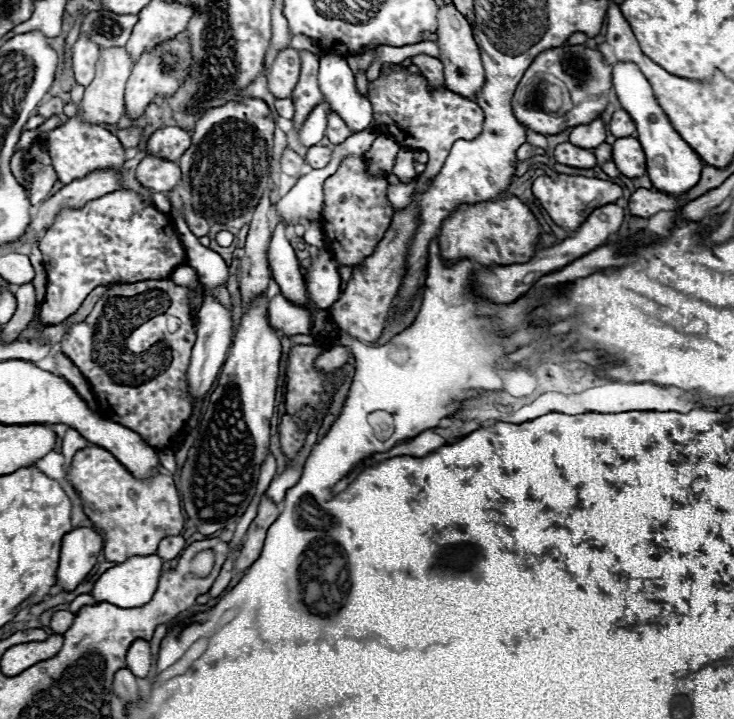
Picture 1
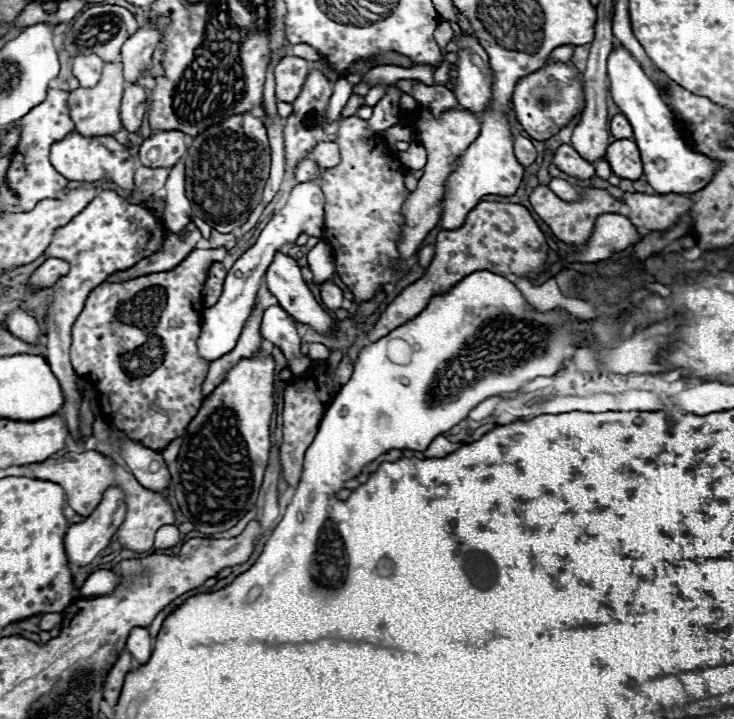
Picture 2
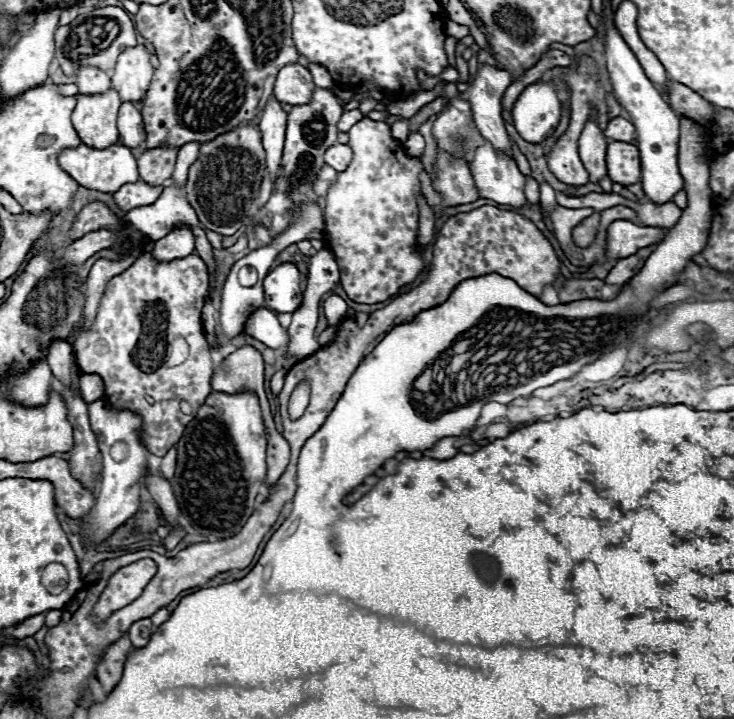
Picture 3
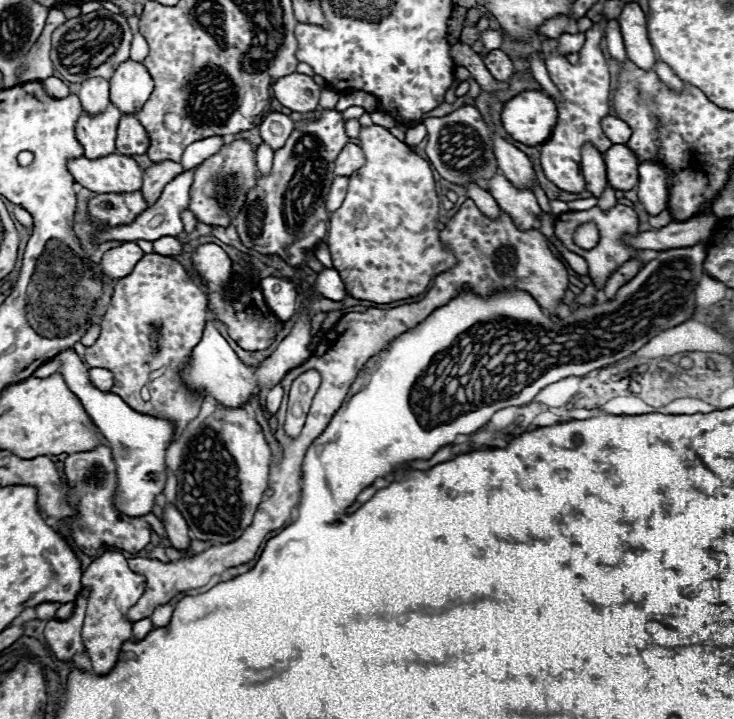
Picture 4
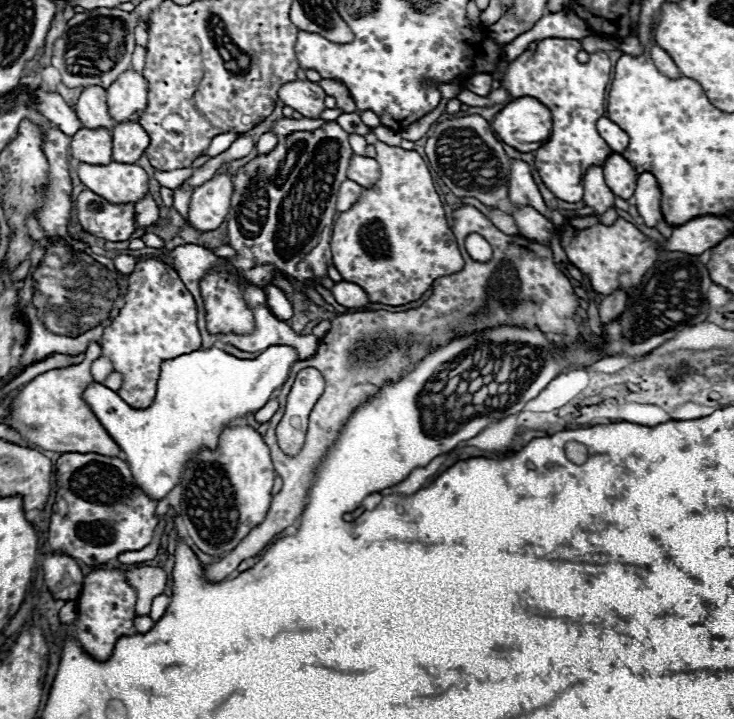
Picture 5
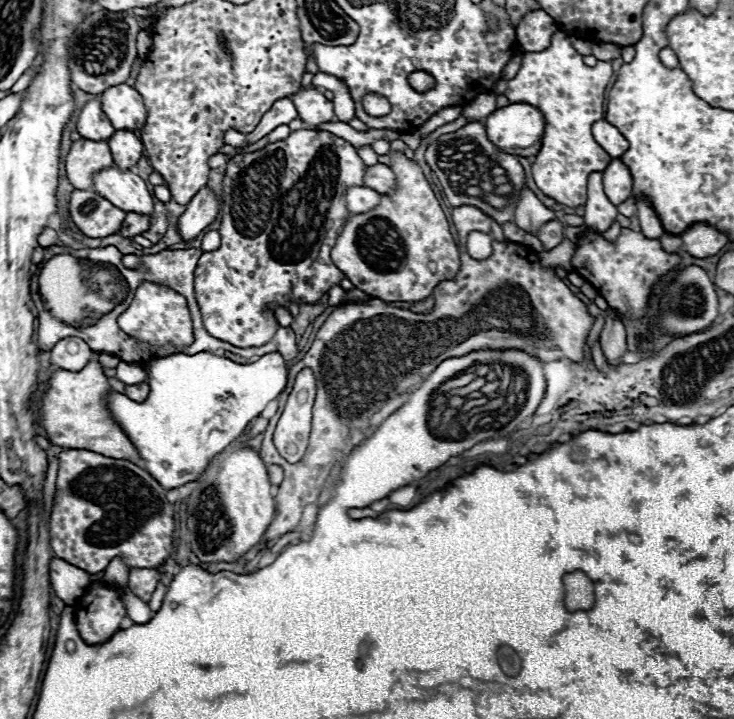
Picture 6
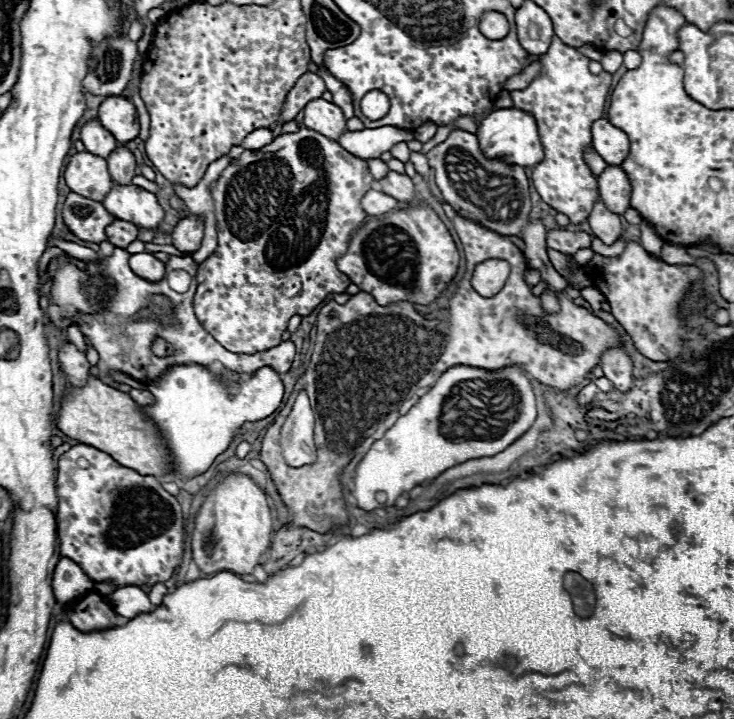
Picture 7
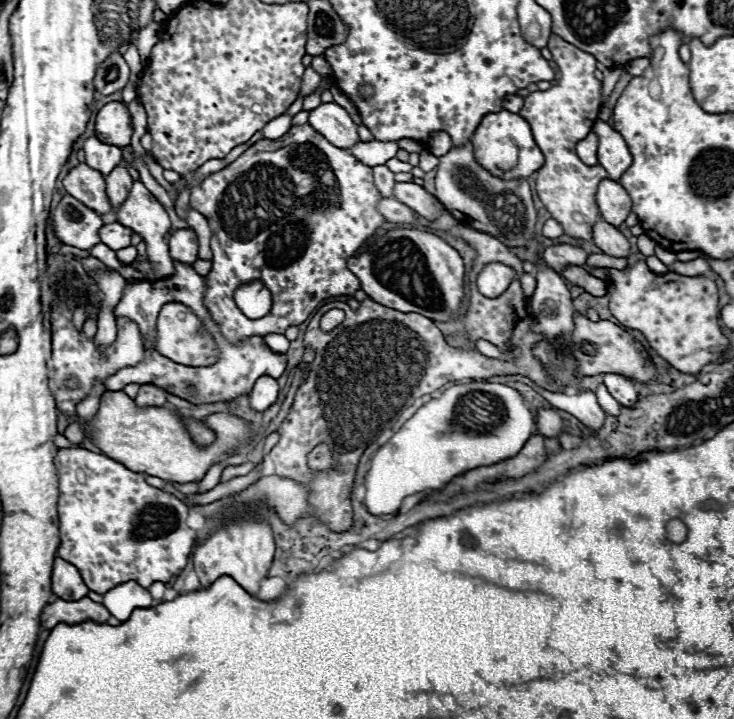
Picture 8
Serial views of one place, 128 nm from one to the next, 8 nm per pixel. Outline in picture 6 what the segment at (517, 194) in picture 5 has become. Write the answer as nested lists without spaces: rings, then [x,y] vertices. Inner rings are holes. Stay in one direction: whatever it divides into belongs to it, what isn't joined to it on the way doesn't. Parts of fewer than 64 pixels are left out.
[[[524,186],[522,194],[520,194],[520,200],[518,200],[518,206],[516,206],[516,224],[520,228],[524,228],[526,232],[536,234],[538,228],[544,222],[550,222],[550,220],[558,220],[558,218],[554,216],[554,212],[550,208],[546,208],[534,196],[534,192],[528,186]]]

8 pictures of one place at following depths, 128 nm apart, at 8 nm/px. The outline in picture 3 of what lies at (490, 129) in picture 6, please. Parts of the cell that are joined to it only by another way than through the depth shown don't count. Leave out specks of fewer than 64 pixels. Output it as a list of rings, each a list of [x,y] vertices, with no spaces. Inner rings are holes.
[[[538,80],[528,84],[512,108],[516,130],[524,140],[532,144],[544,142],[558,126],[560,116],[562,100],[558,98],[558,88],[554,82]]]

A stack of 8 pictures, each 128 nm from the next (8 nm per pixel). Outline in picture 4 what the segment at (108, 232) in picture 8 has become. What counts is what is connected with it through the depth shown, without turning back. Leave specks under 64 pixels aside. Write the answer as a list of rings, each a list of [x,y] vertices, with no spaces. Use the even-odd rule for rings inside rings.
[[[164,160],[160,164],[152,162],[144,170],[142,194],[148,200],[148,206],[152,206],[158,200],[164,184],[168,184],[168,180],[172,180],[172,176],[178,176],[180,172],[182,172],[182,166],[178,162],[172,162],[172,160]]]

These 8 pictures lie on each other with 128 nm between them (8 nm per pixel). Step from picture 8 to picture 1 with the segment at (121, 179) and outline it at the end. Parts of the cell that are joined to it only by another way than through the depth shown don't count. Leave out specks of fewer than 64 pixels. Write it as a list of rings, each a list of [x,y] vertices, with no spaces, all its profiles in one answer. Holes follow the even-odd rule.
[[[176,36],[172,40],[160,42],[156,48],[142,52],[142,56],[136,60],[132,74],[126,84],[126,112],[132,118],[138,118],[144,108],[154,102],[158,96],[168,98],[172,92],[180,90],[180,84],[188,76],[188,68],[192,64],[192,54],[190,54],[190,44],[186,36]]]

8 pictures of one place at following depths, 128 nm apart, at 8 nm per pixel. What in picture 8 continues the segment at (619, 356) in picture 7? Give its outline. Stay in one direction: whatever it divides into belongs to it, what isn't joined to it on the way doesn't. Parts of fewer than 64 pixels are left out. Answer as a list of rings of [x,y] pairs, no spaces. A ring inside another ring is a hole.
[[[608,374],[604,376],[604,384],[608,392],[626,408],[632,408],[634,402],[638,400],[638,384],[634,380],[628,380],[626,376]]]

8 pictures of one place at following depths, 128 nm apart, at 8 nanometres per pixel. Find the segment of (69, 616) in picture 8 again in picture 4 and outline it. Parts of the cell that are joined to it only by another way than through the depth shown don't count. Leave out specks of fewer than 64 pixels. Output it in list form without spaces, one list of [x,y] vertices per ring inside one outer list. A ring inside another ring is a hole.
[[[104,552],[84,572],[82,586],[90,588],[88,610],[86,610],[86,620],[82,628],[82,640],[92,660],[94,674],[104,676],[114,670],[122,644],[132,640],[132,622],[126,620],[126,612],[142,596],[146,588],[146,580],[144,580],[144,574],[132,572],[128,568],[126,558],[120,552]]]

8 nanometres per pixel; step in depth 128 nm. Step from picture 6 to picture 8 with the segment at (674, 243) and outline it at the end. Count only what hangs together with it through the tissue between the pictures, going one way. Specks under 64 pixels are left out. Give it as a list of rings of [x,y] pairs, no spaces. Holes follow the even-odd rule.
[[[696,258],[696,260],[690,260],[690,262],[680,262],[680,260],[676,260],[676,262],[672,264],[672,270],[680,272],[680,274],[684,274],[684,276],[700,276],[700,274],[708,276],[708,274],[710,274],[710,266],[708,266],[708,262],[702,260],[702,258]]]

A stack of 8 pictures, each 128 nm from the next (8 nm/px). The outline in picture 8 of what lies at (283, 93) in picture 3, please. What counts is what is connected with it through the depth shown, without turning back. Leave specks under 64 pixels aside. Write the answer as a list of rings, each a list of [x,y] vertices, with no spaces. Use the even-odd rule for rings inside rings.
[[[334,102],[320,104],[318,108],[310,110],[308,124],[316,132],[320,132],[330,144],[334,144],[338,148],[348,150],[350,146],[360,142],[358,132],[356,132],[356,124],[348,116],[348,112]]]

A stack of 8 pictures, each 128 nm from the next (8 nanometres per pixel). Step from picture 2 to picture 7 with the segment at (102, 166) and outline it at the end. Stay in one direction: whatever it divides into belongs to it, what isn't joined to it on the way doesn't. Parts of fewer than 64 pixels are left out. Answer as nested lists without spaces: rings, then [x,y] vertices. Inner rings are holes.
[[[114,184],[102,204],[116,218],[132,220],[140,228],[156,230],[164,218],[156,196],[134,184]]]

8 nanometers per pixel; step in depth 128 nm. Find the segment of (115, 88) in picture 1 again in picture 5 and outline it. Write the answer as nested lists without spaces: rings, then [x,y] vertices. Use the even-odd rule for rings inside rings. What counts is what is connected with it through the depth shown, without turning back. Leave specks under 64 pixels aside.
[[[80,128],[72,136],[72,158],[86,164],[112,162],[112,134],[106,128]]]

